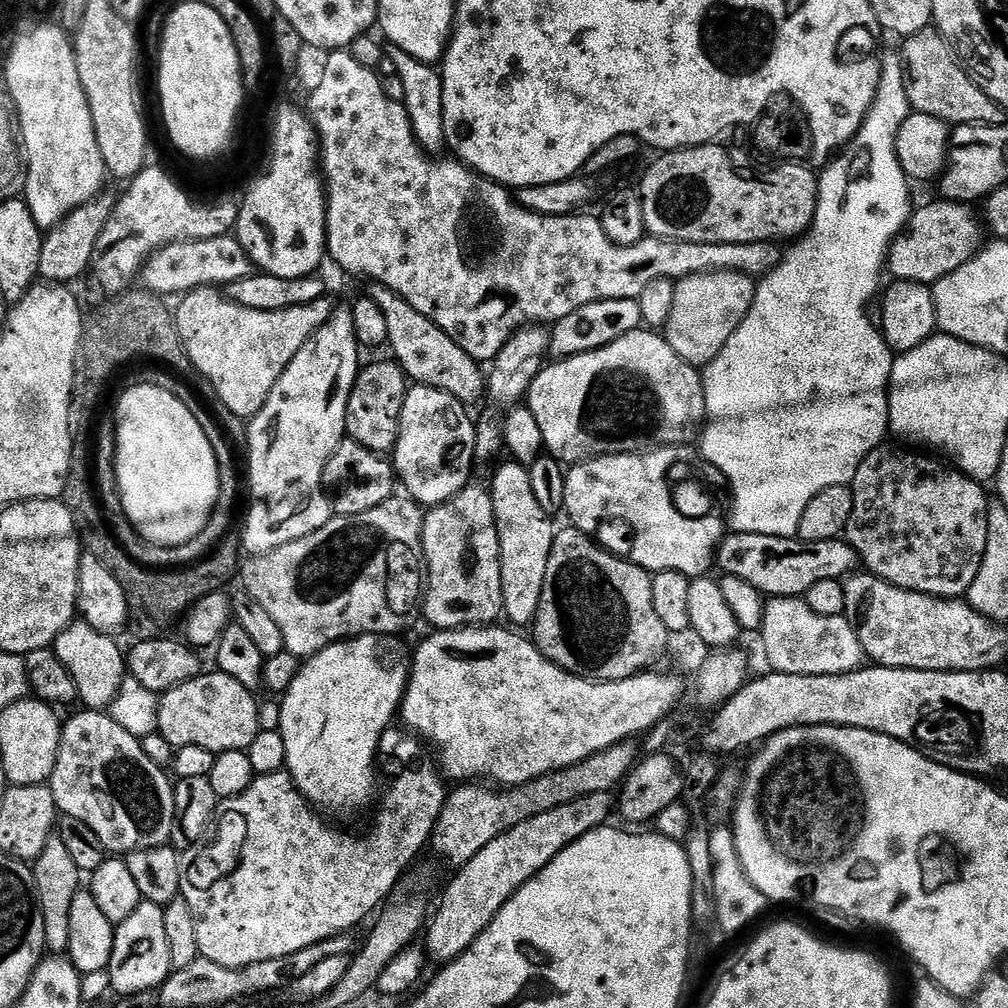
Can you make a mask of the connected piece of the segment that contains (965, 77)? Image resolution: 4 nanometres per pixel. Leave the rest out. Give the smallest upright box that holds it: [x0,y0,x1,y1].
[906,30,1005,126]

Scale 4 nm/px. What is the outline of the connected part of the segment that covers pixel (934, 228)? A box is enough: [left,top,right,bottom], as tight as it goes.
[888,199,982,286]

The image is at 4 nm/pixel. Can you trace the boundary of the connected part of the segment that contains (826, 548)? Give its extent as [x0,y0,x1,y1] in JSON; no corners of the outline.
[722,536,858,597]

